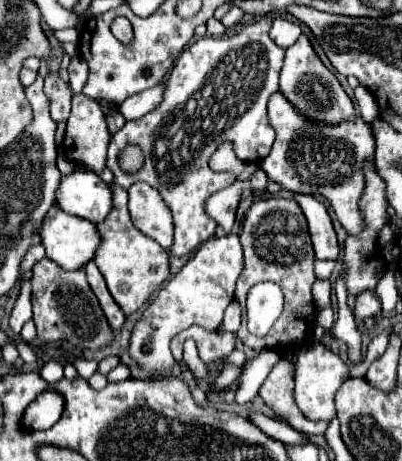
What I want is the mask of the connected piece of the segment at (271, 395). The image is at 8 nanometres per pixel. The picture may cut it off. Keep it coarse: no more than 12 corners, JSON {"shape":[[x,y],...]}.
{"shape":[[280,359],[258,395],[306,435],[324,435],[328,421],[308,421],[294,403],[292,365]]}

